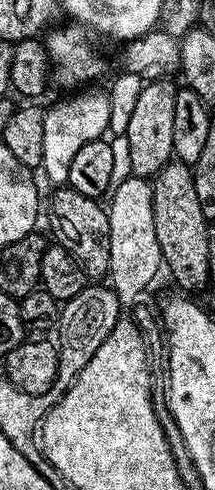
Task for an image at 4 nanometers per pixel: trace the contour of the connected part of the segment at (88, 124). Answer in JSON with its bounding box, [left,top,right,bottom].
[41,88,109,184]

